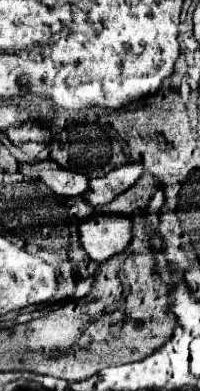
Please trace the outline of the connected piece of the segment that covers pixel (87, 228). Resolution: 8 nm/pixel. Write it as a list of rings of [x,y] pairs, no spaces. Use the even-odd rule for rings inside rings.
[[[94,212],[80,222],[80,242],[94,262],[108,262],[132,242],[134,222],[124,214]]]

